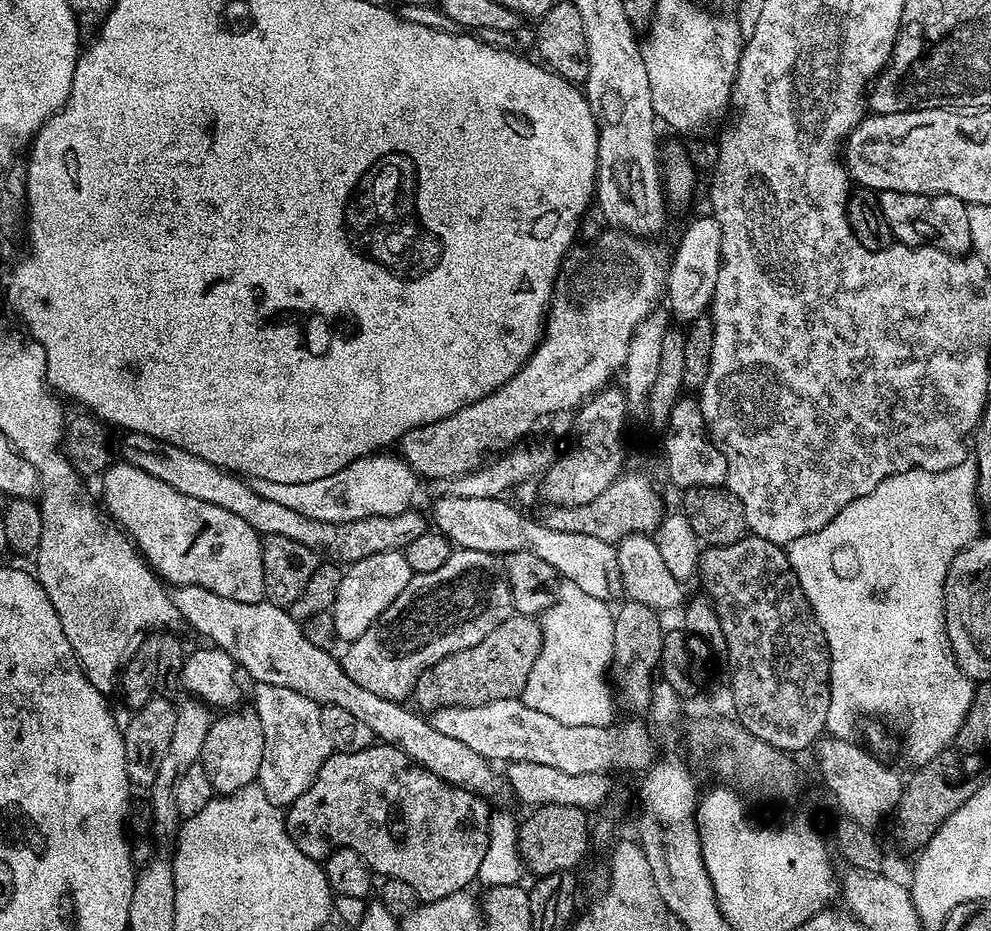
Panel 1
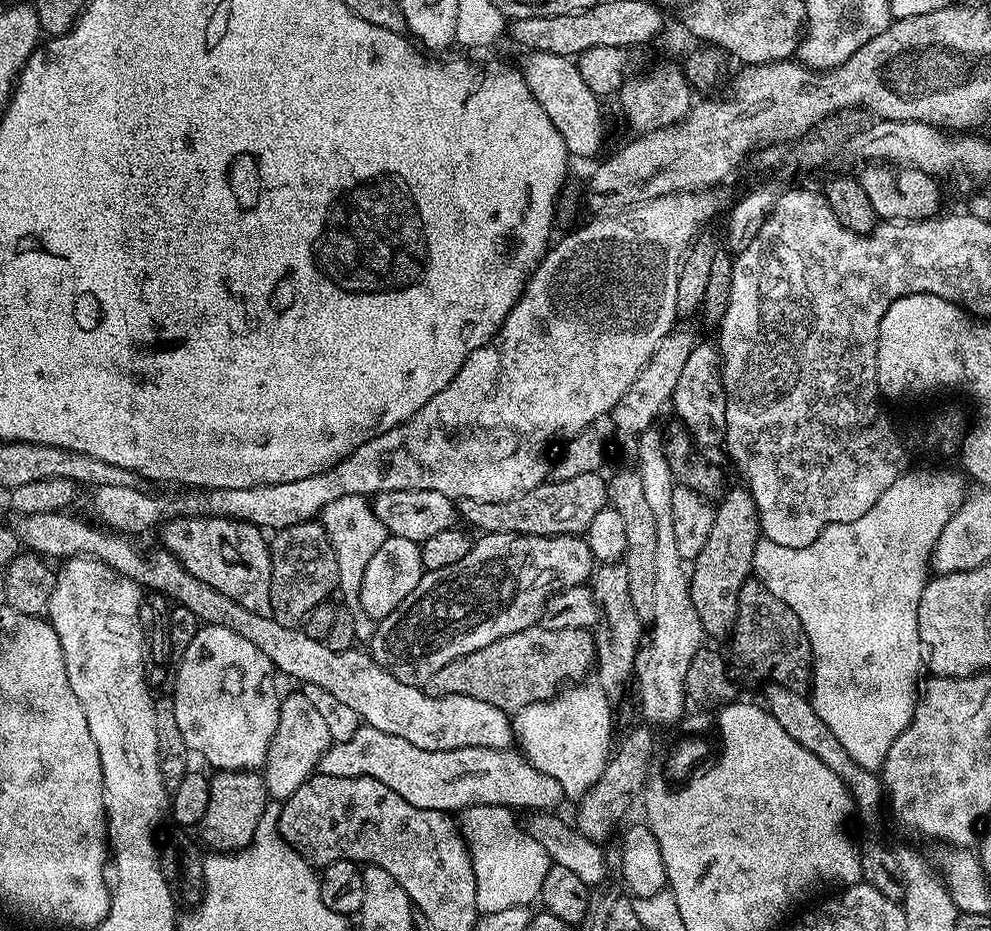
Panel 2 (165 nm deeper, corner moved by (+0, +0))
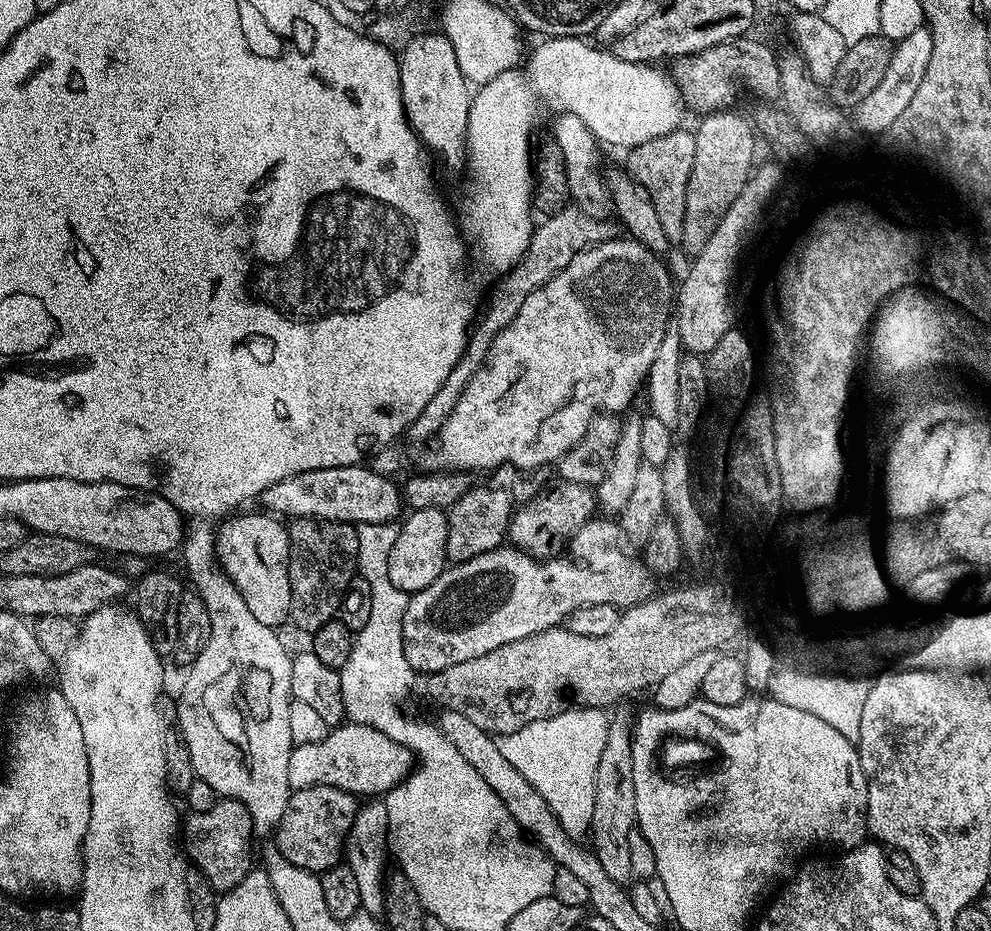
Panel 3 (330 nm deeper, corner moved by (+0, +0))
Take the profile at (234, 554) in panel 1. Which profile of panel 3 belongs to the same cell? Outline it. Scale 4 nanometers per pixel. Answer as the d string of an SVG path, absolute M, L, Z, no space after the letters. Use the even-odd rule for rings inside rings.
M255 511L249 516L233 515L219 525L216 558L224 575L242 596L242 602L250 606L250 614L254 614L262 626L279 629L280 624L289 623L290 614L288 529L275 515Z

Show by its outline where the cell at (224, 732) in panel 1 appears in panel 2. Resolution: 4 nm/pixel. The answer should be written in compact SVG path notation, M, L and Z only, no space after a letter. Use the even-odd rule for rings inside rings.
M220 770L209 779L208 785L210 802L206 806L206 818L202 825L205 842L212 850L231 851L244 848L252 840L254 830L258 830L258 822L270 803L263 775L256 770L243 772Z

